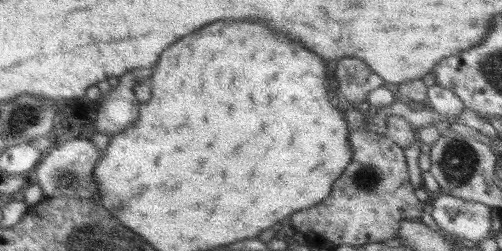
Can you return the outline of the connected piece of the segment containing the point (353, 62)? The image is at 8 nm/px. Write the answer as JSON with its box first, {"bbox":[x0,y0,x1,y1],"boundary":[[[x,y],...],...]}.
{"bbox":[328,57,385,111],"boundary":[[[354,57],[342,59],[334,67],[335,84],[329,87],[328,95],[331,95],[333,105],[344,111],[354,107],[365,108],[370,91],[385,84],[382,76],[376,75],[363,60]]]}

